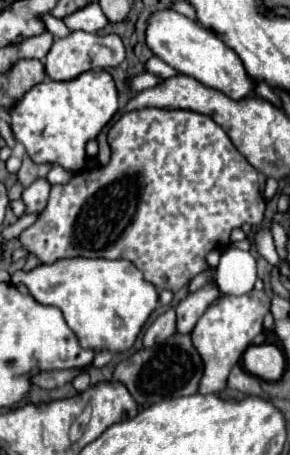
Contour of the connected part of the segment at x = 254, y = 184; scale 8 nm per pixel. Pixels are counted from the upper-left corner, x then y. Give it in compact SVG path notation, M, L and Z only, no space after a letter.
M160 108L128 112L110 128L108 140L110 140L110 148L112 148L110 164L100 166L96 170L80 170L68 184L54 186L52 192L50 192L48 206L42 210L40 218L30 228L26 228L20 234L22 246L28 252L34 252L42 264L52 264L58 258L74 258L74 256L112 258L112 260L114 258L126 258L132 264L136 264L136 268L144 274L144 280L150 282L152 286L156 286L158 290L178 292L194 276L198 276L200 272L208 272L210 270L210 264L206 262L206 254L210 250L226 248L230 244L230 232L234 228L240 228L242 224L252 224L252 226L264 224L264 220L266 220L266 202L264 202L262 192L260 192L260 176L258 176L256 168L234 148L234 144L230 142L228 134L210 116L204 116L204 114L198 114L198 112L190 112L190 110L160 110Z

